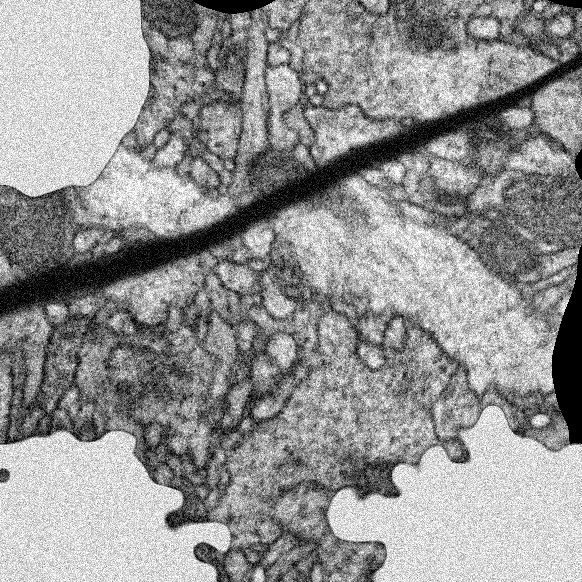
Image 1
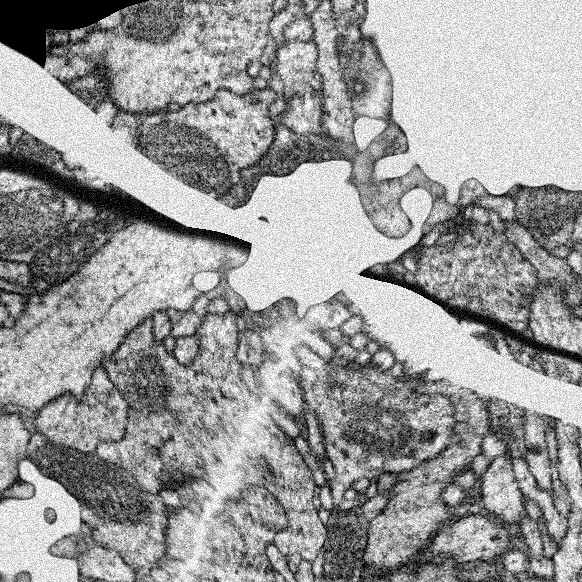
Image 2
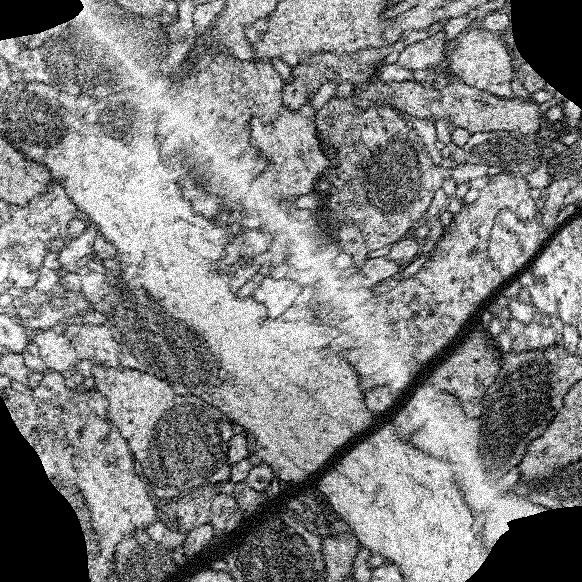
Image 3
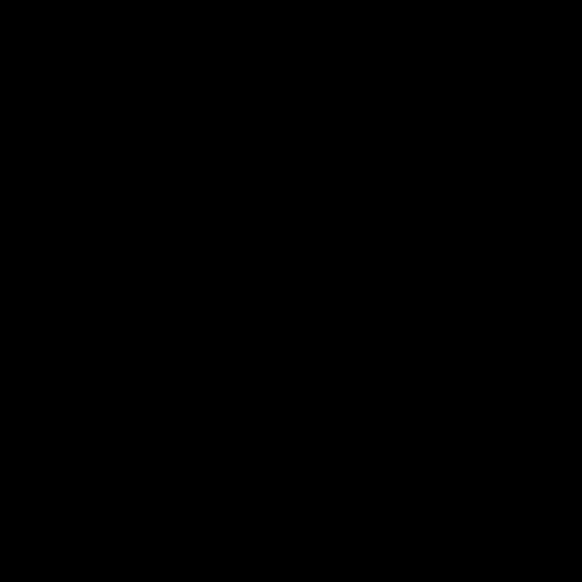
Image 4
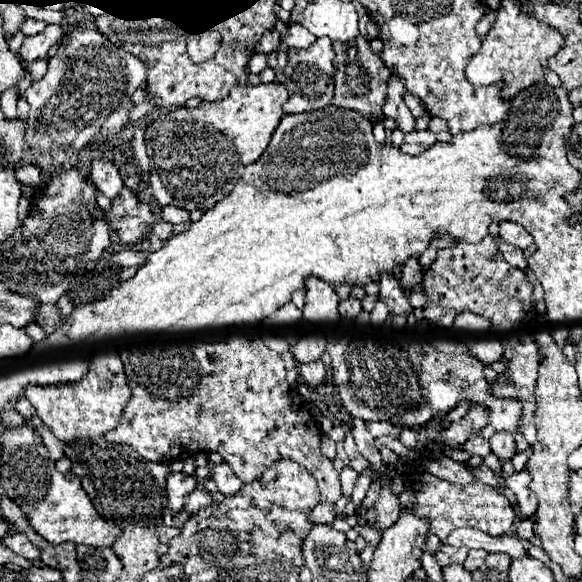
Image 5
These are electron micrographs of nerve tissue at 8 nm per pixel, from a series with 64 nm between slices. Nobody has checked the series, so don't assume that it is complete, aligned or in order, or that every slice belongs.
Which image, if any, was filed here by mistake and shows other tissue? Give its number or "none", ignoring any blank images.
none

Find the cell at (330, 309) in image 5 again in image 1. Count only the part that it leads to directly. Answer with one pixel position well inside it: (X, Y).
(257, 234)

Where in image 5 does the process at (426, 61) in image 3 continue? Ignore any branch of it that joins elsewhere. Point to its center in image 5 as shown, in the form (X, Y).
(503, 444)

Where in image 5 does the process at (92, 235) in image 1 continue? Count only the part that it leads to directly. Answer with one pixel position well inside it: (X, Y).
(519, 237)

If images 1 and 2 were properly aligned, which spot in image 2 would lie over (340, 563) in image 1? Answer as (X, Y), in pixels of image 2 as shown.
(231, 567)

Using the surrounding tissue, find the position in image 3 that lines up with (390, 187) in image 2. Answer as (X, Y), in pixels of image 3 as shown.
(151, 260)

